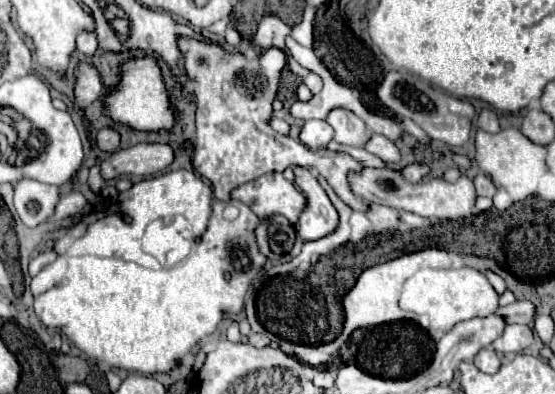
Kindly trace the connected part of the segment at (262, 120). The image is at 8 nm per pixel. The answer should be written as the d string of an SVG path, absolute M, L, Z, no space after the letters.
M181 39L181 51L197 97L193 169L211 181L215 199L229 199L229 191L233 187L253 181L267 171L283 171L291 165L311 165L351 209L369 211L369 203L355 195L349 183L349 175L359 175L363 171L363 165L357 159L339 151L307 149L303 143L293 141L289 135L281 135L267 125L267 119L271 117L271 103L279 85L279 73L285 67L285 53L281 49L265 51L263 59L247 61L241 53L229 53L211 43Z

